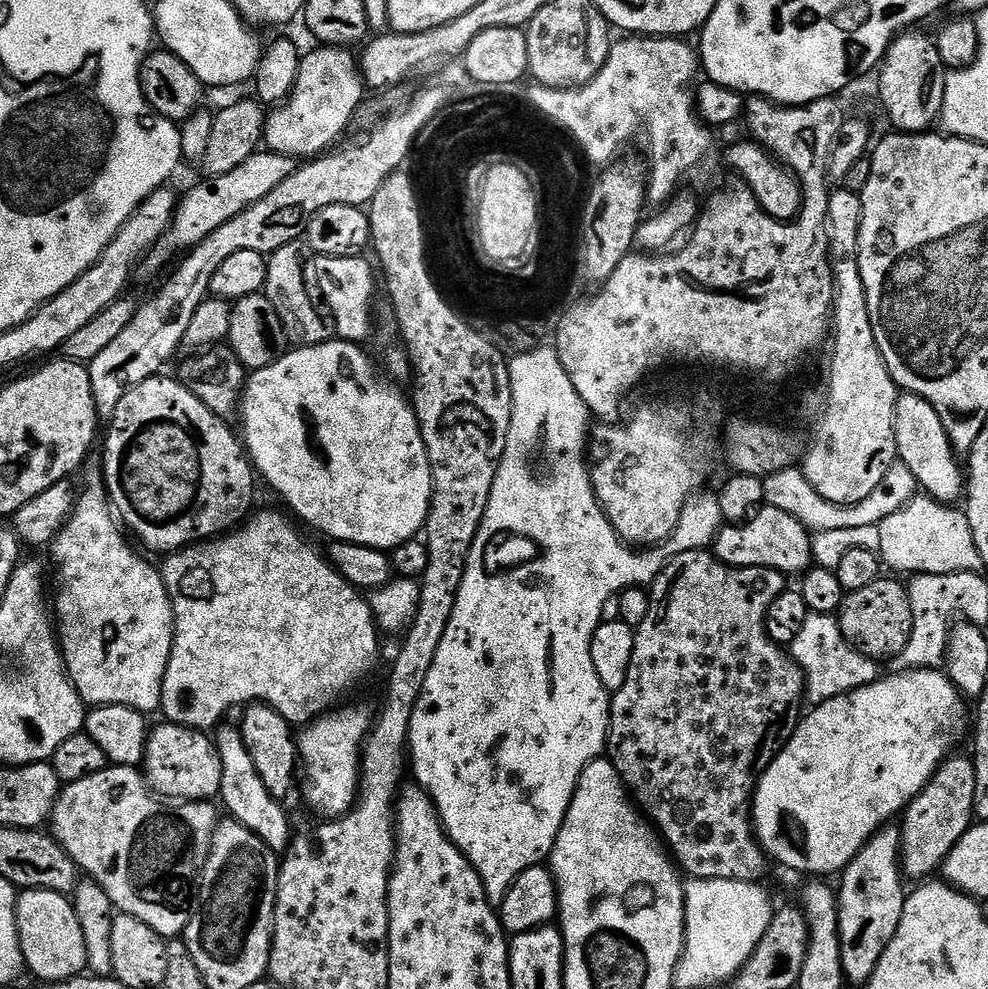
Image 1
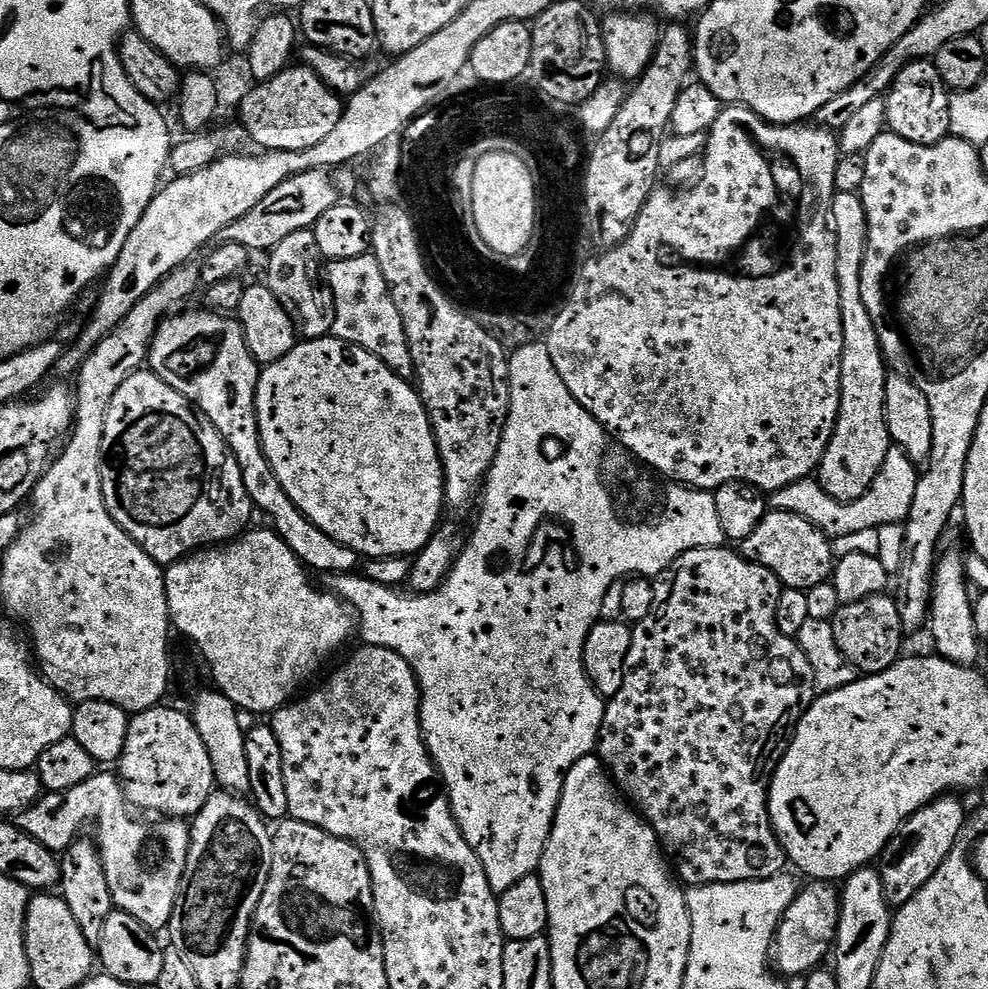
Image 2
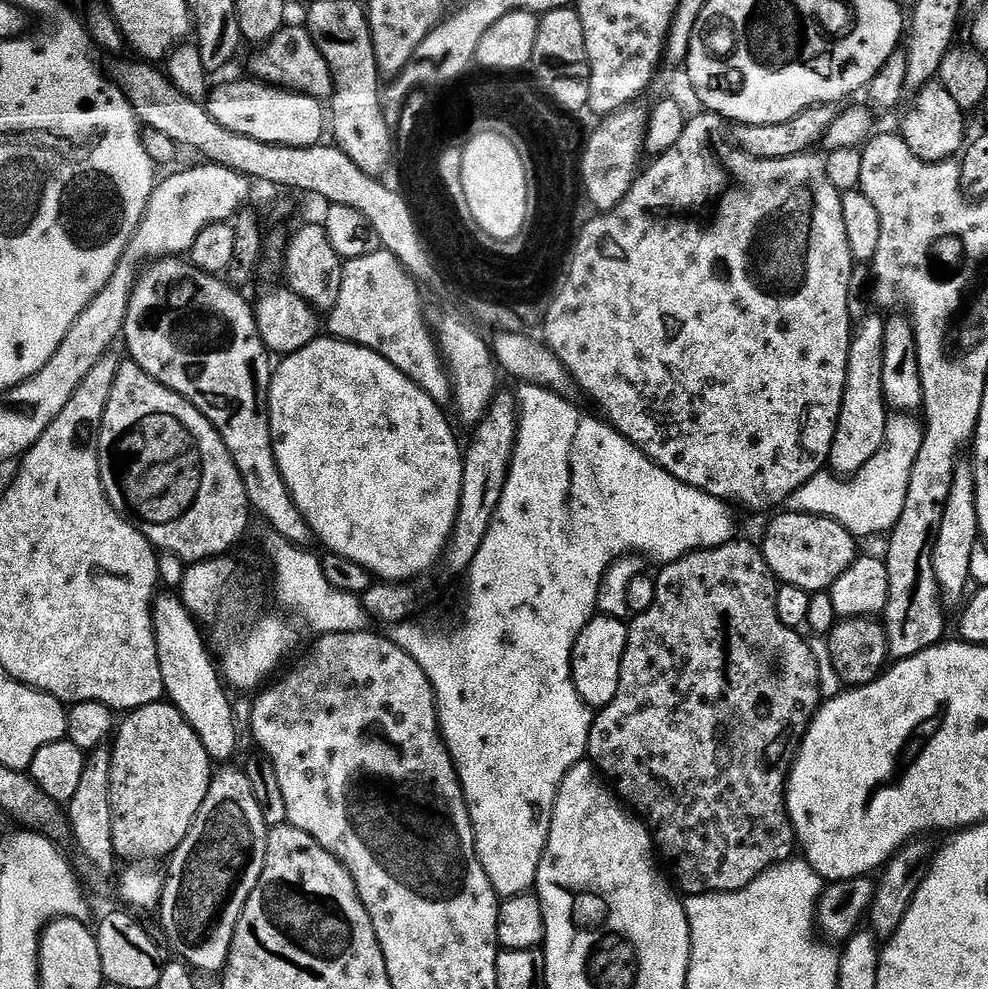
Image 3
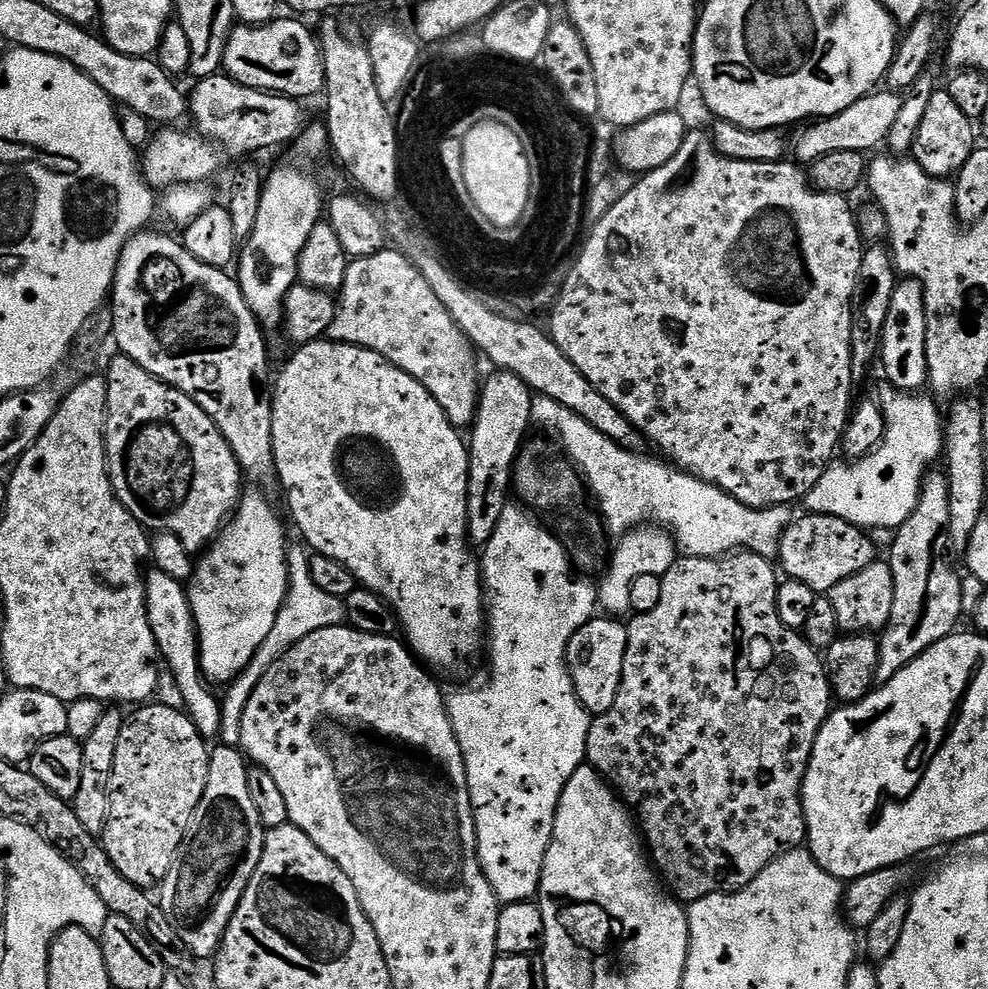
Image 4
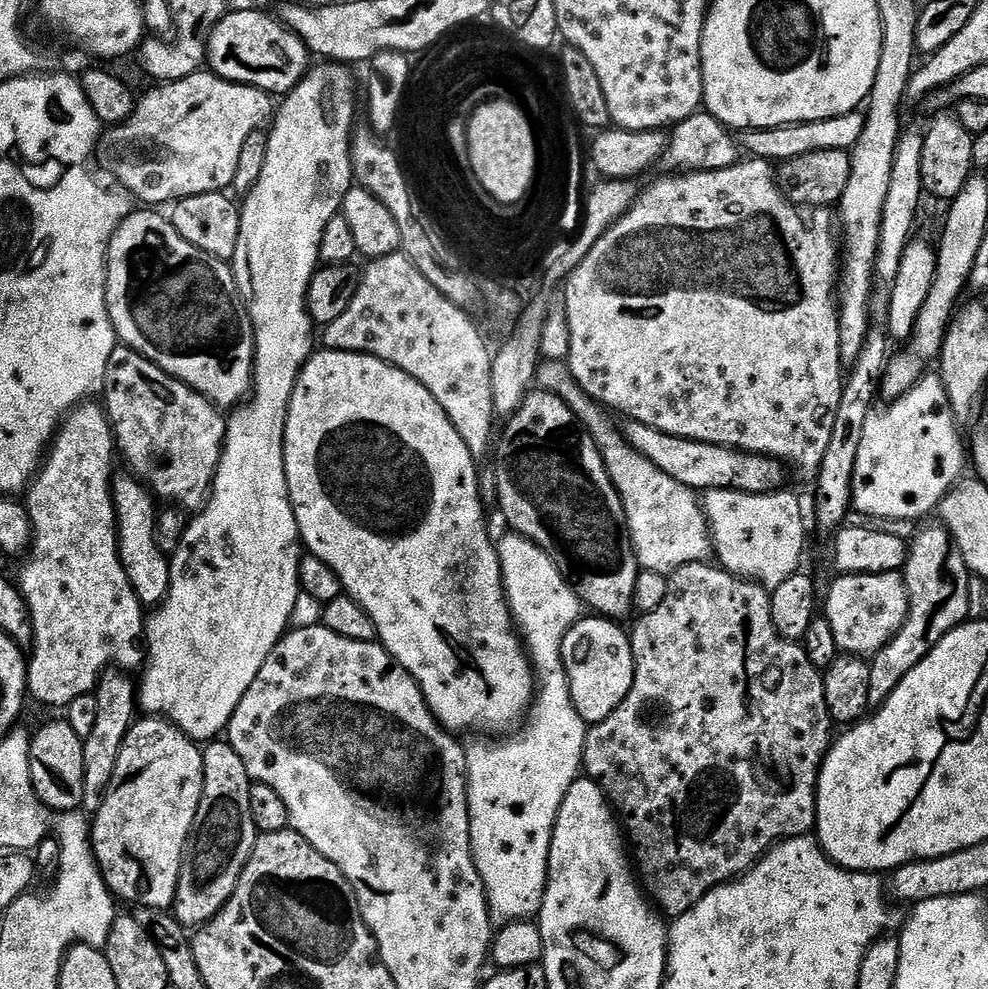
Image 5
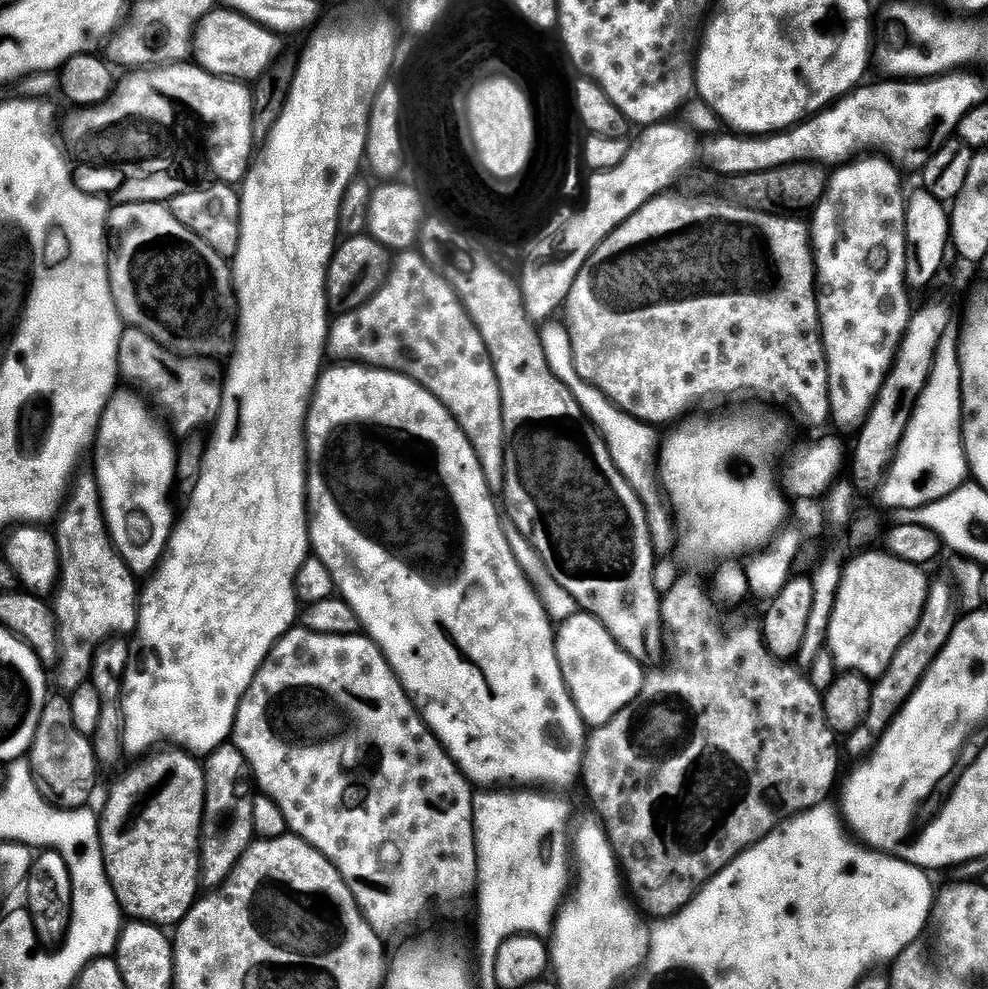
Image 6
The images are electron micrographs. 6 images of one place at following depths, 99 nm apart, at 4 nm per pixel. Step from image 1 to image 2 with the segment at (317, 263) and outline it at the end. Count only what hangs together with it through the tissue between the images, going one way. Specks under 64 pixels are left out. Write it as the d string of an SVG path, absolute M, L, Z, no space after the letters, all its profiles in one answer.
M359 256L349 260L333 260L327 265L328 284L332 287L332 300L336 303L336 313L331 313L331 335L348 344L357 344L366 349L385 364L391 372L405 378L414 372L410 346L402 322L402 314L394 302L382 266L378 266L375 256Z

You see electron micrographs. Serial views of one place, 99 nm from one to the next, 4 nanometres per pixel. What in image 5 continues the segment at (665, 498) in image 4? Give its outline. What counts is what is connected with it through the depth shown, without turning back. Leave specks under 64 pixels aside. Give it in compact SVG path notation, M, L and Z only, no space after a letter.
M722 488L710 489L702 496L715 559L727 571L751 578L769 590L782 586L786 578L802 568L800 559L804 556L804 508L794 493L786 491L746 493Z

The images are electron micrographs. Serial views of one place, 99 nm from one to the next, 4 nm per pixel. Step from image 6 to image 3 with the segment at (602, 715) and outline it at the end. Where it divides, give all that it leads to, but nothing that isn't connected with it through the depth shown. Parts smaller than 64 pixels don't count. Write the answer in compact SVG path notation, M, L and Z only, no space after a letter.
M603 614L593 615L582 634L578 634L572 651L572 684L589 708L605 708L614 698L614 694L618 694L627 641L628 624L624 620Z

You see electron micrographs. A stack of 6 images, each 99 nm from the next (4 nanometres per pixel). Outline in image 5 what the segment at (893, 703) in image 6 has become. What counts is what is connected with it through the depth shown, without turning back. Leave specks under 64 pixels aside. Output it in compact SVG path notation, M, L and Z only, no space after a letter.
M936 524L922 529L916 537L911 537L908 563L902 569L910 598L908 617L902 630L894 634L894 638L881 652L871 657L872 706L883 704L884 699L898 686L898 682L902 682L902 678L906 678L906 674L910 674L910 670L914 670L914 666L918 666L918 662L922 662L922 658L926 658L926 654L930 654L930 650L934 650L942 638L946 638L946 634L969 619L968 567L948 529Z

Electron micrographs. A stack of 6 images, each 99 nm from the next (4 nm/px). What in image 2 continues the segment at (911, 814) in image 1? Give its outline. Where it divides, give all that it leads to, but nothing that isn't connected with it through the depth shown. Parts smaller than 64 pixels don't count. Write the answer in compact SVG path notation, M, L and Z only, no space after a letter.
M952 794L942 795L938 799L932 800L925 808L917 810L884 848L882 853L884 865L879 865L878 871L882 878L886 902L893 909L898 910L902 906L906 906L906 902L910 902L910 898L914 898L914 894L918 894L918 890L922 890L922 886L926 886L926 882L930 882L930 878L934 878L938 866L942 866L942 862L946 862L950 850L954 850L956 841L960 839L960 831L966 819L966 811L964 812L963 802L955 800L954 797L955 795Z

